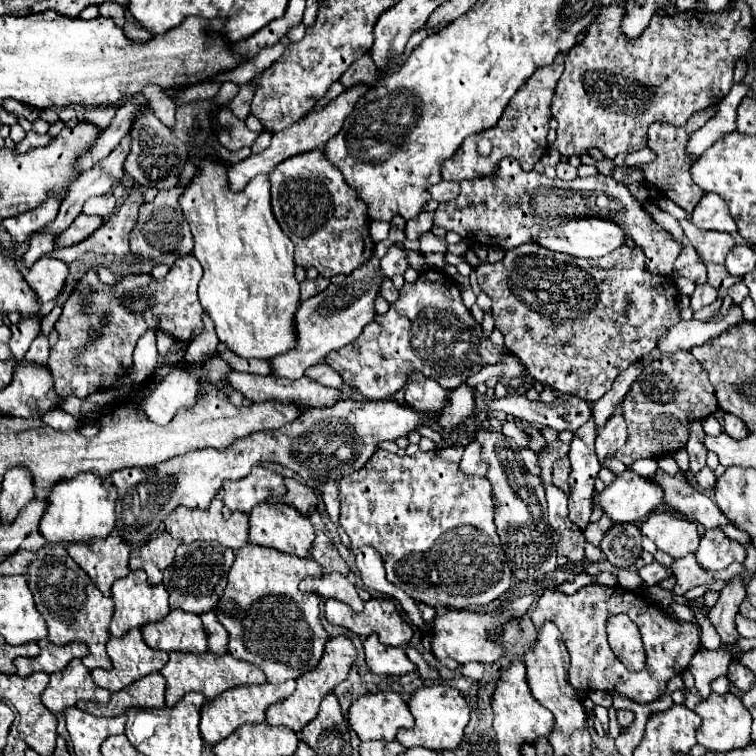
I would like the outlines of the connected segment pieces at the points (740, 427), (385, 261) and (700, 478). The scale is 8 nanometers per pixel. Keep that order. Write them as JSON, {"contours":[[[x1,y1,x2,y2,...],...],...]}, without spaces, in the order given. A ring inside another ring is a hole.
{"contours":[[[724,415,724,431,730,437,734,437,734,439,742,439,742,437,748,435,746,425,738,417,734,417,734,415]],[[392,245,388,249,388,253,380,259,382,263,382,271,386,273,386,277,394,277,394,275,404,275,406,269,410,267,406,261,406,253,404,249,400,249,398,245]],[[704,467,700,473,696,473,696,483,702,487,702,489,714,489,716,485,716,475,710,467]]]}

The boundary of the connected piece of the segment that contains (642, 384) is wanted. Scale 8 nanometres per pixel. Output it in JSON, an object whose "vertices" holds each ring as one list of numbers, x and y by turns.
{"vertices":[[690,351,662,355,650,361,638,377,640,379,632,385,630,393,622,401,622,415,628,425,628,441,616,453,616,459,620,459,626,467,630,467,636,459,664,457,684,449,688,441,688,415,704,419,718,409,708,373]]}

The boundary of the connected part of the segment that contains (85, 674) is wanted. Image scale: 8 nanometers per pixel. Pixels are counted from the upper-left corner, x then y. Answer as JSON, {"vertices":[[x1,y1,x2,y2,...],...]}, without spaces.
{"vertices":[[80,659,70,661,64,671,50,675,50,685,42,693,42,703,52,713,62,713,68,707,76,707,78,701,110,701,110,693,94,685,90,671,82,665]]}

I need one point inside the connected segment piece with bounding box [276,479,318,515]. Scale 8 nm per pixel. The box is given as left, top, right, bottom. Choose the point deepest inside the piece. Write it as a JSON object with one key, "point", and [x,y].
{"point":[299,496]}

